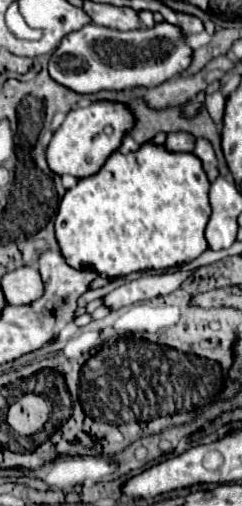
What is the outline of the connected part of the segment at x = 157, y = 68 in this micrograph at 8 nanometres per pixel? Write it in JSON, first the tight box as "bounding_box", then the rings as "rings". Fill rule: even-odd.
{"bounding_box":[48,20,194,94],"rings":[[[166,20],[156,22],[152,28],[136,28],[130,32],[86,24],[78,32],[62,38],[50,58],[48,70],[58,84],[78,94],[94,94],[100,90],[120,92],[140,86],[160,86],[190,68],[190,60],[194,60],[194,50],[186,44],[186,32]]]}

